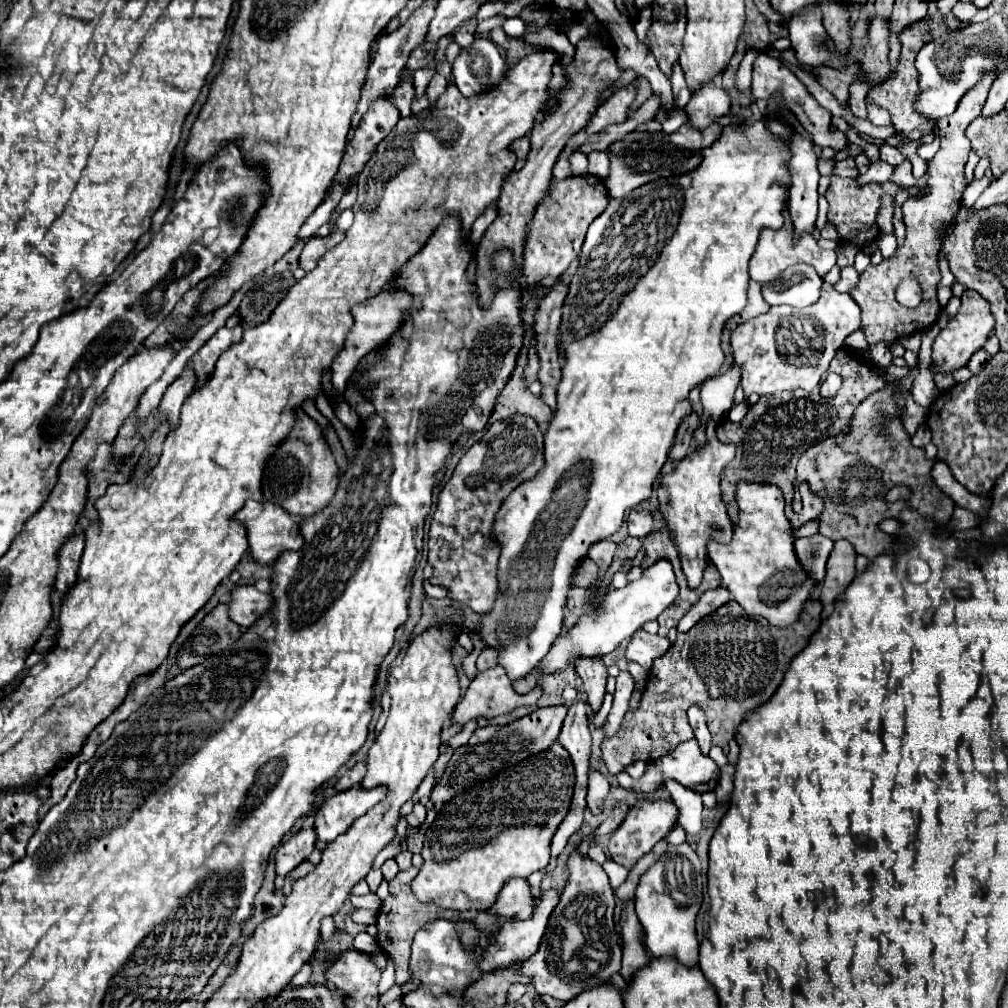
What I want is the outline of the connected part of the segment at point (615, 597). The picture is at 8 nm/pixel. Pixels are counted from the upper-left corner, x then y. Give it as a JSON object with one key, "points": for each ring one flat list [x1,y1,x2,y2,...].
{"points":[[660,558,652,566,648,566,640,580,628,582,620,590,610,590,606,598,598,604,598,610,590,610,584,618,580,618,564,636,556,638,546,658,538,664,536,670,552,674,562,670,570,660,576,656,604,656,612,652,622,640,630,638,634,632,638,632,646,622,656,620,678,596,678,584,676,574,672,570,670,560]]}

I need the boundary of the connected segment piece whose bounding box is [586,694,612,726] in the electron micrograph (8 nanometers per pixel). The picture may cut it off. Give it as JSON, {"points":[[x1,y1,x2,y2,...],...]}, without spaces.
{"points":[[606,694,606,698,604,698,604,702,602,702,602,708,598,710,598,712,588,712,586,714,586,718,588,718,588,722,590,724,594,724,594,726,602,726,604,724,604,720,606,720,606,716,608,716,608,712,610,712,610,706,612,706,612,696,610,694]]}

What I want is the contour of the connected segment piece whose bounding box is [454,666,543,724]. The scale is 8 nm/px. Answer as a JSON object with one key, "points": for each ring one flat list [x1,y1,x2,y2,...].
{"points":[[496,666,476,674,466,696,456,706,454,722,466,724,472,718,480,718,480,716,492,718,498,714,506,714,516,706,536,704,536,700,542,694,542,688,535,688,525,696,512,692,512,682,508,680,506,670]]}

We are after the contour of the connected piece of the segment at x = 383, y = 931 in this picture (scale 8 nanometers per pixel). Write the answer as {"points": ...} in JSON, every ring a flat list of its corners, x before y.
{"points":[[408,868,408,870,400,870,394,880,390,882,390,896,382,902,382,908,378,912,378,944,382,950,386,950,388,956,394,958,396,962,396,984,404,984,400,982,400,976,402,972,406,972,406,960,400,962,400,956,410,956,410,946,412,946,412,940,414,940,414,934,428,922,432,920,438,920,438,918,450,918,450,920,466,920,466,916,458,914,458,912,452,912,452,910,444,910,436,904,424,904,424,902,418,902,416,898,412,898,412,894,408,892,410,890,410,882,416,878,418,874,418,868]]}

